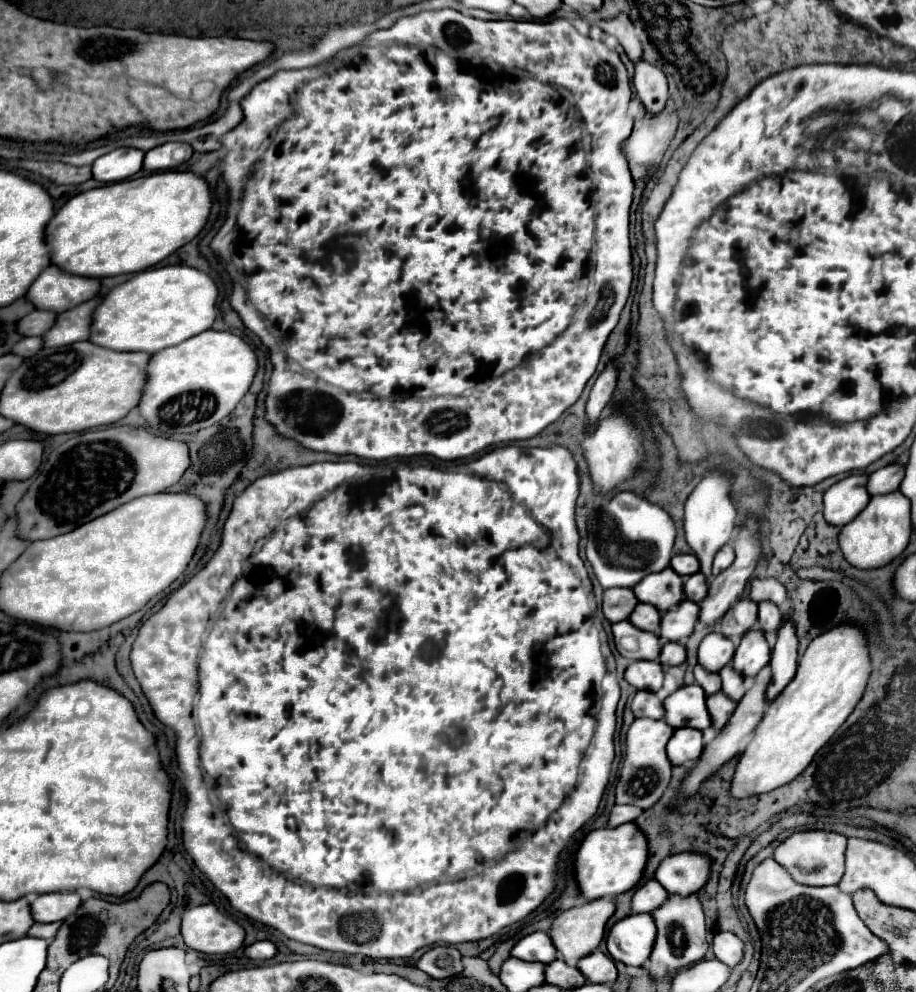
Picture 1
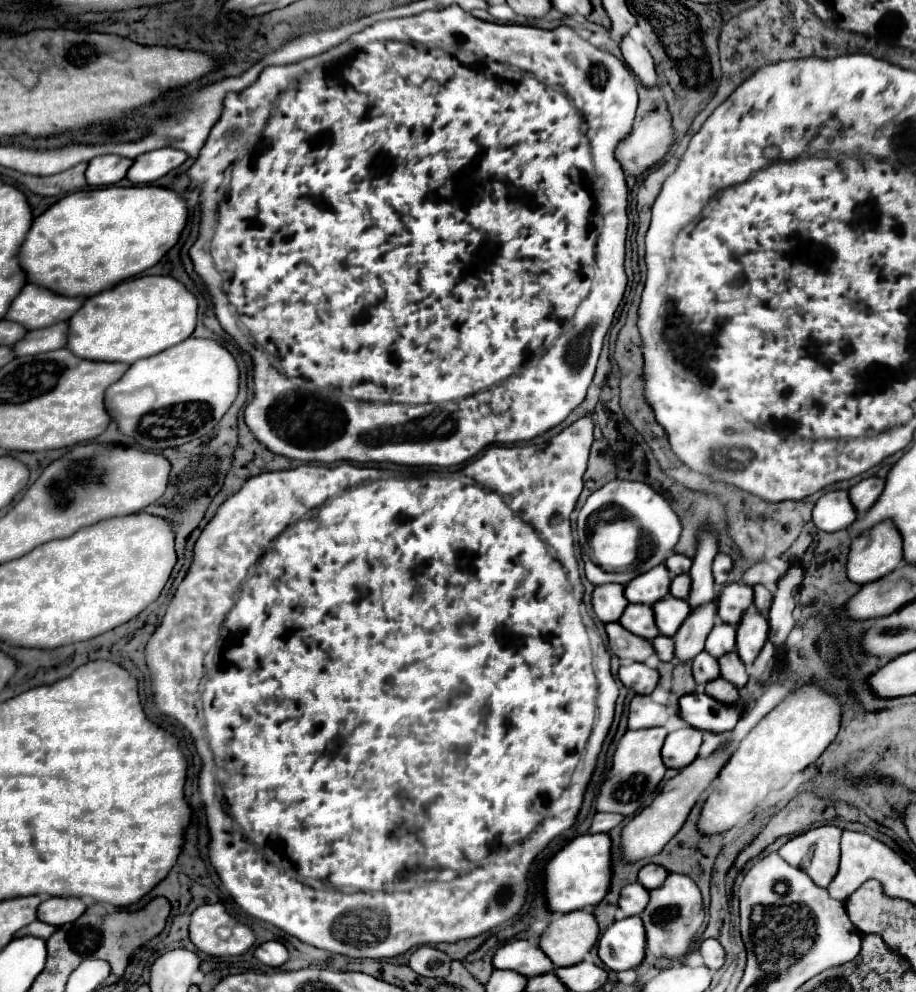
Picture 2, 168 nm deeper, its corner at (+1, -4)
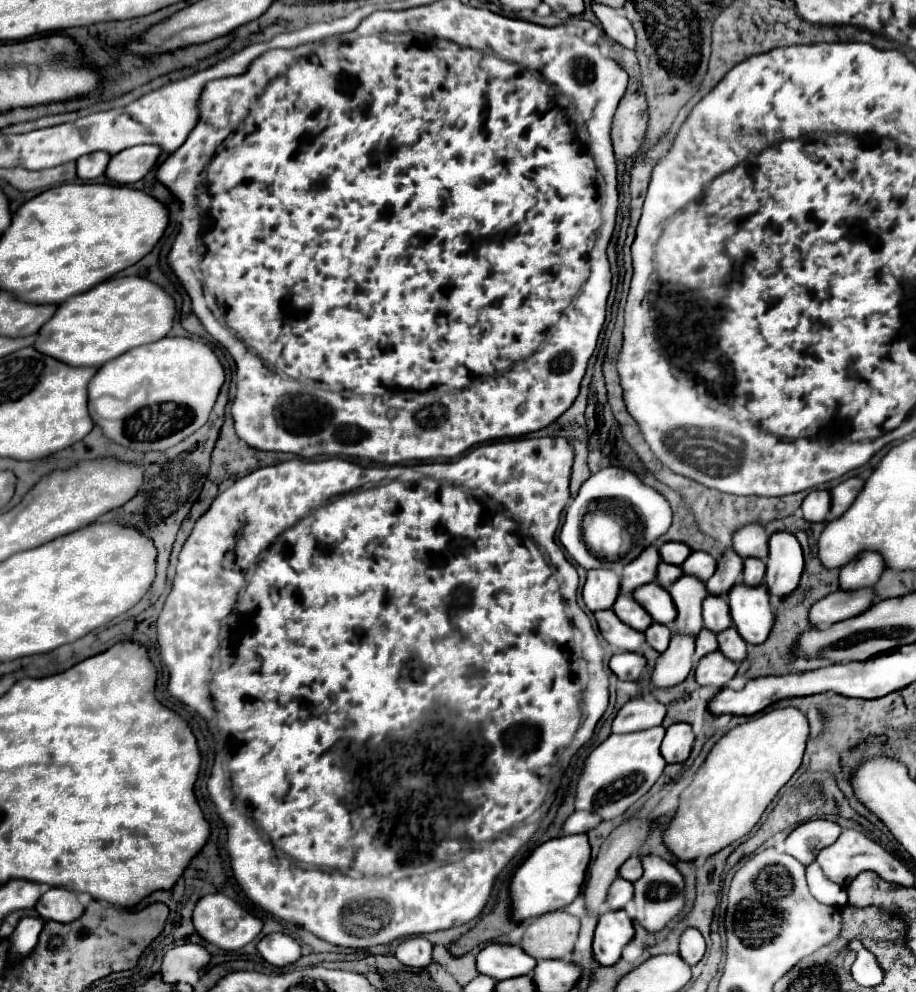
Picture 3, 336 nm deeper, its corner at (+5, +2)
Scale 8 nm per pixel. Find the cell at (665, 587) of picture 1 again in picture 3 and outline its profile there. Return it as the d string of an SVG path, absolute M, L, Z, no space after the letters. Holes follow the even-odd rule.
M655 546L645 548L635 560L631 560L629 564L623 566L621 592L623 594L629 594L637 586L643 586L647 582L653 582L655 580L655 574L657 574L659 562L661 562L659 550Z

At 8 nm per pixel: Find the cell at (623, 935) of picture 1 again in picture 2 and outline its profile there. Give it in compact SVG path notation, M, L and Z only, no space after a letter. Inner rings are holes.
M639 916L613 922L601 936L597 948L599 958L609 970L621 972L637 968L645 958L645 926Z

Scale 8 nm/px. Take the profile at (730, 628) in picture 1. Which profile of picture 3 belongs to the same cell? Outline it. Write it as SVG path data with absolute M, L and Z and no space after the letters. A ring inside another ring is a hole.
M725 550L723 556L717 560L717 570L715 574L707 580L707 590L709 594L725 594L735 586L741 578L743 570L743 558L735 550Z

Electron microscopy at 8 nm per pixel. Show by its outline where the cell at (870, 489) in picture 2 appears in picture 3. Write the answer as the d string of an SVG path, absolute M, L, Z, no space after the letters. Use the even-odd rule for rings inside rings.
M849 478L841 484L837 484L833 490L831 490L831 518L839 518L857 498L857 494L861 492L863 488L863 480L861 478Z

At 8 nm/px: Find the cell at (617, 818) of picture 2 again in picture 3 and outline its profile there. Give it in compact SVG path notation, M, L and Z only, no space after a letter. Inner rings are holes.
M573 812L561 826L561 836L567 834L585 834L591 828L595 828L601 822L601 818L597 818L595 814L589 812Z

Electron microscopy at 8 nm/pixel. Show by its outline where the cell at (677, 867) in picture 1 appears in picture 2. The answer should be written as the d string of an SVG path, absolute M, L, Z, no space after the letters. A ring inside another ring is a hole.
M647 864L645 868L641 868L639 872L639 882L647 888L647 890L655 890L661 888L667 880L669 872L665 868L661 868L659 864Z

